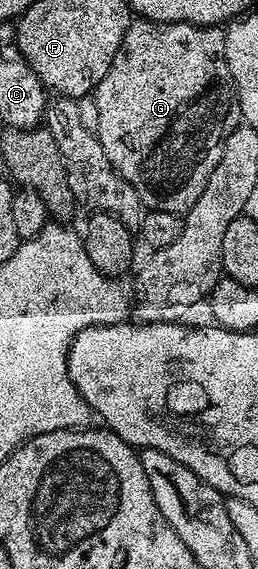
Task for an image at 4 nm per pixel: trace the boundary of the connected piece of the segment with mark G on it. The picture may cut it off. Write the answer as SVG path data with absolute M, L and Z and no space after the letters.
M143 18L133 19L132 25L126 30L122 38L122 46L118 54L114 54L114 62L110 70L106 70L106 78L102 78L100 85L94 89L94 99L98 106L98 126L96 136L102 142L102 150L106 150L106 158L114 166L114 170L138 194L138 198L144 203L145 209L154 212L175 212L183 214L189 212L198 202L198 194L206 190L206 182L210 182L210 174L214 174L214 166L222 159L226 138L236 128L241 127L240 99L236 96L236 88L232 85L230 66L226 62L226 46L224 45L225 29L220 26L205 26L203 24L158 24Z

